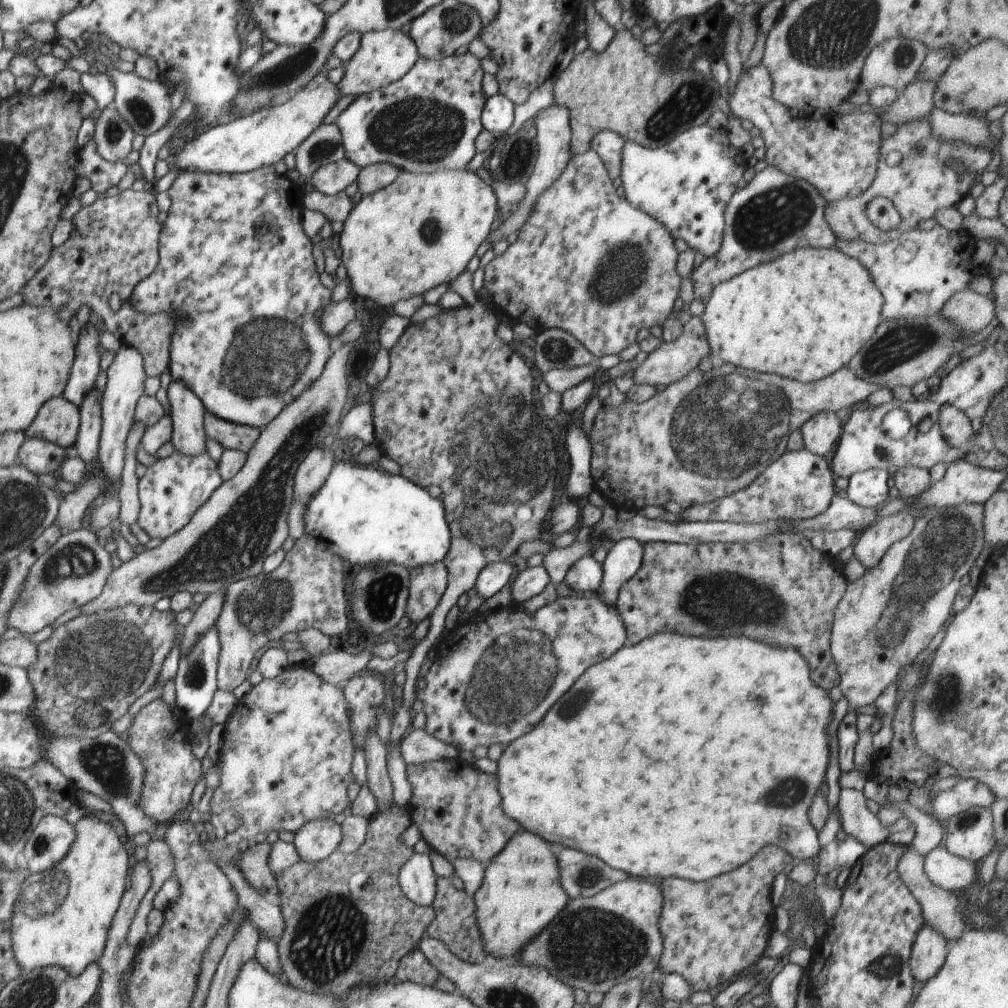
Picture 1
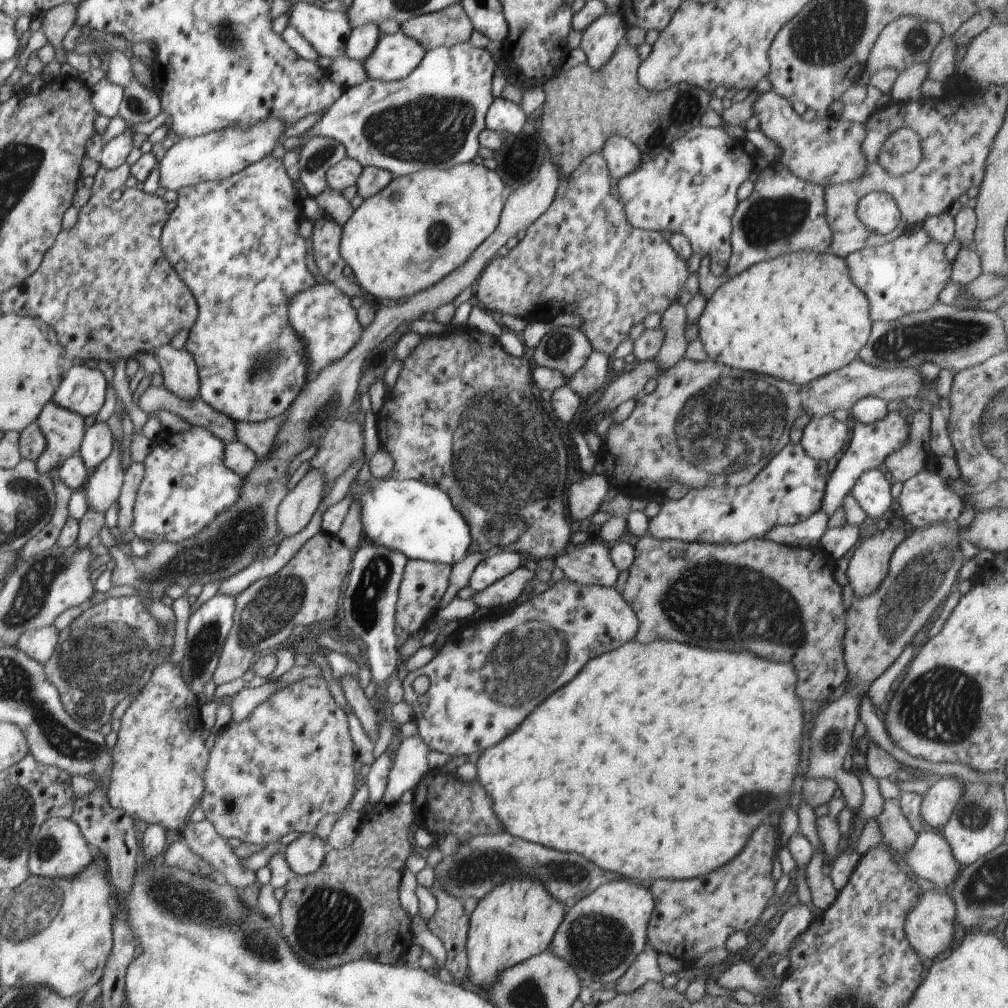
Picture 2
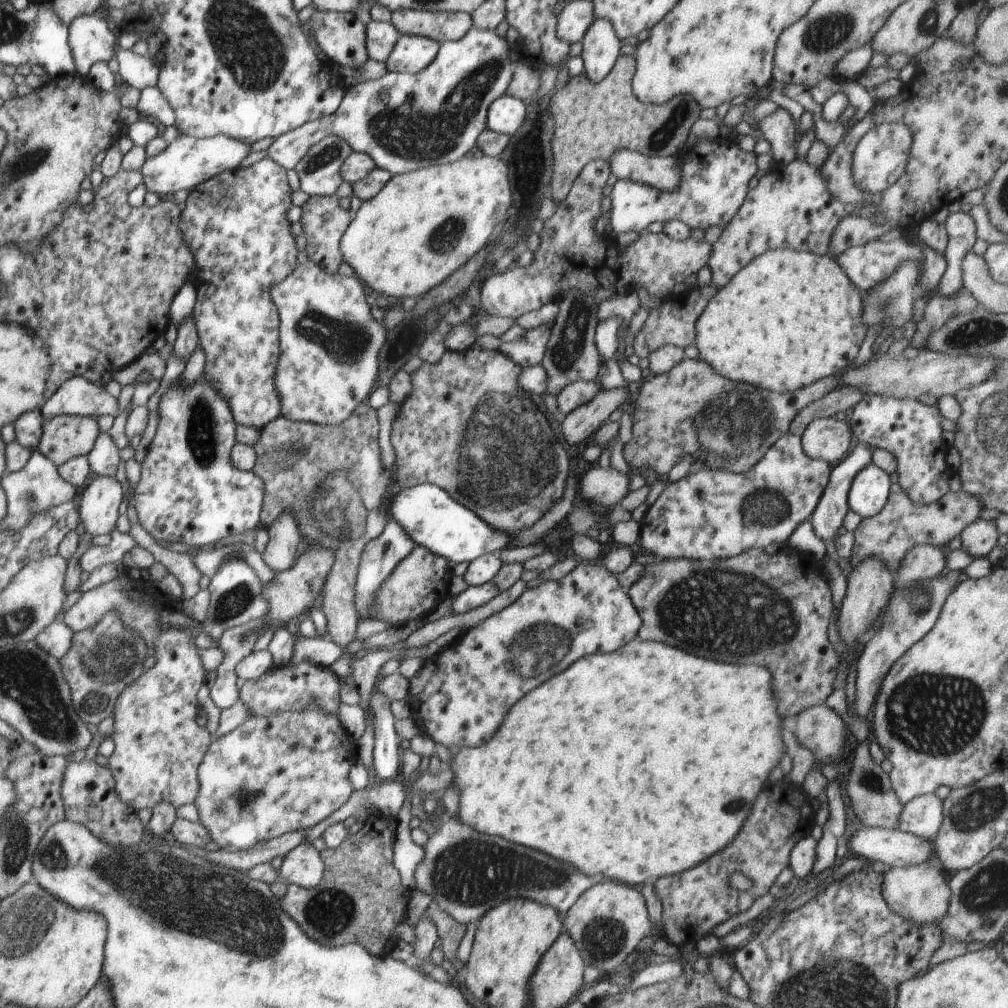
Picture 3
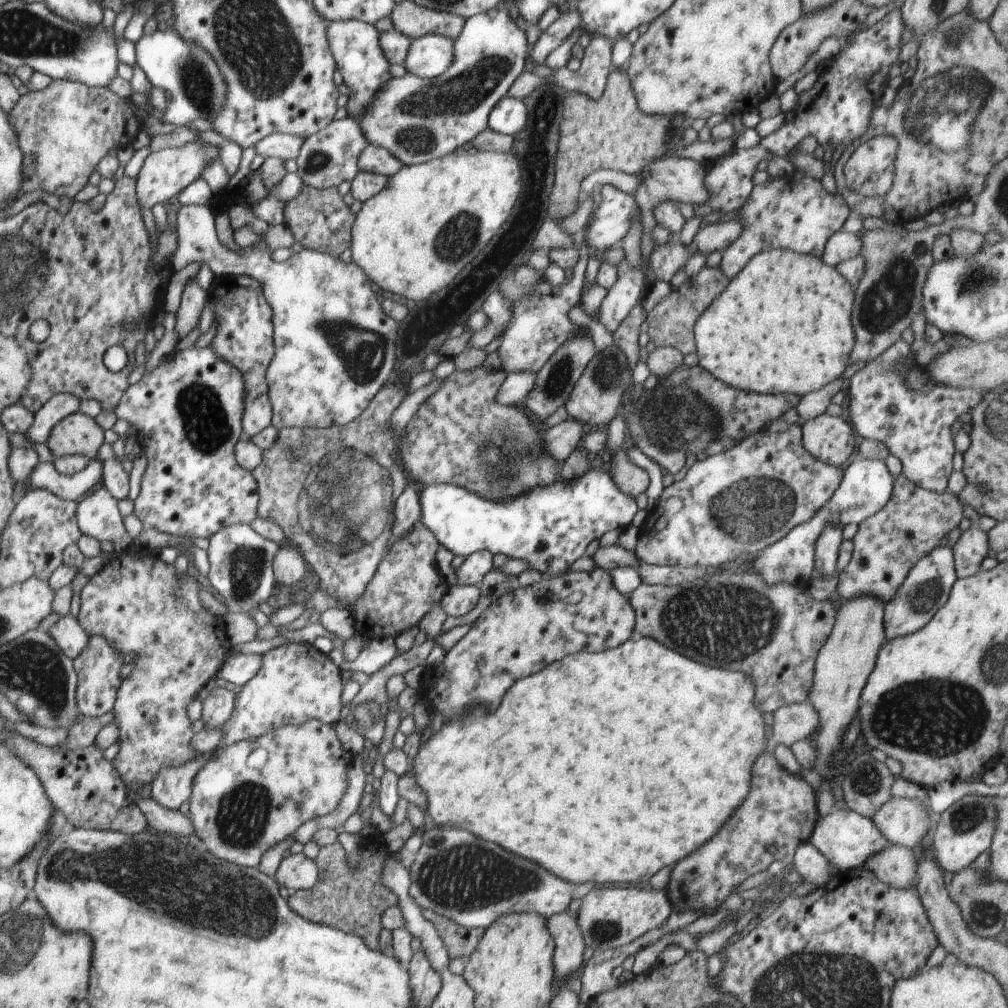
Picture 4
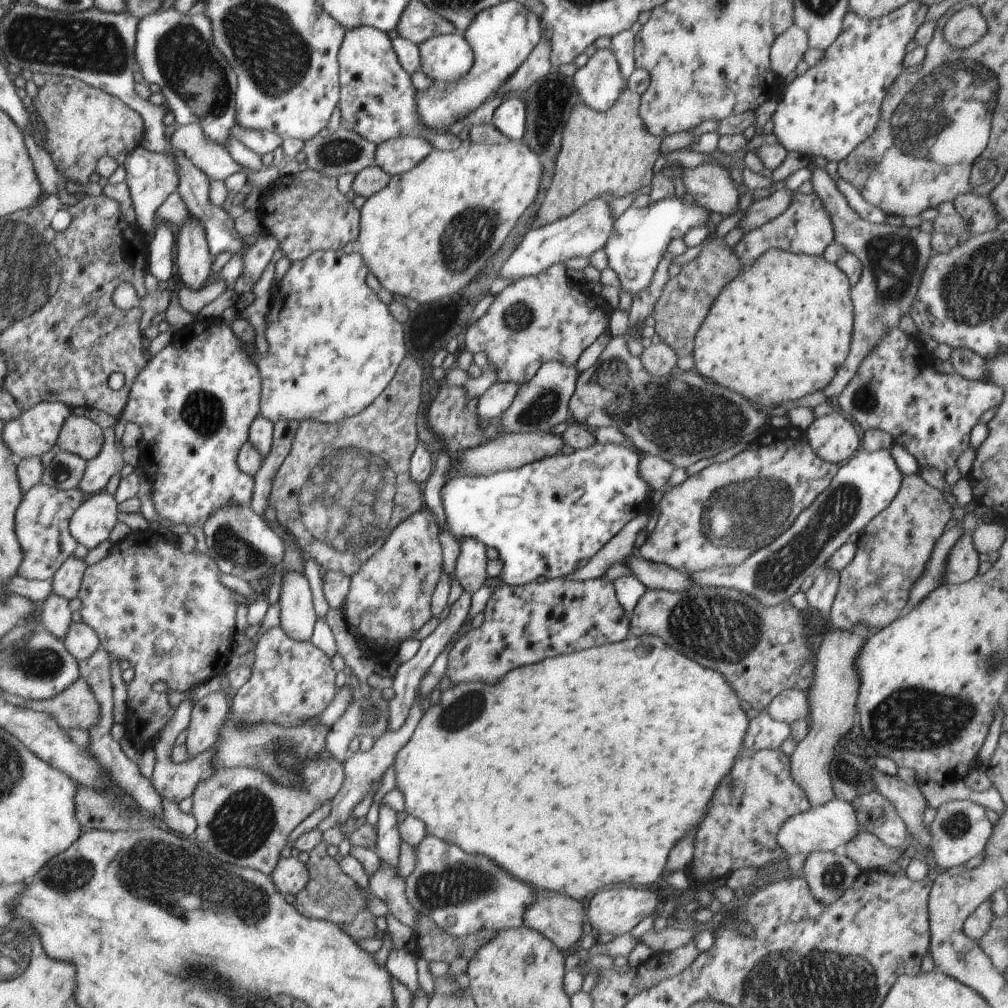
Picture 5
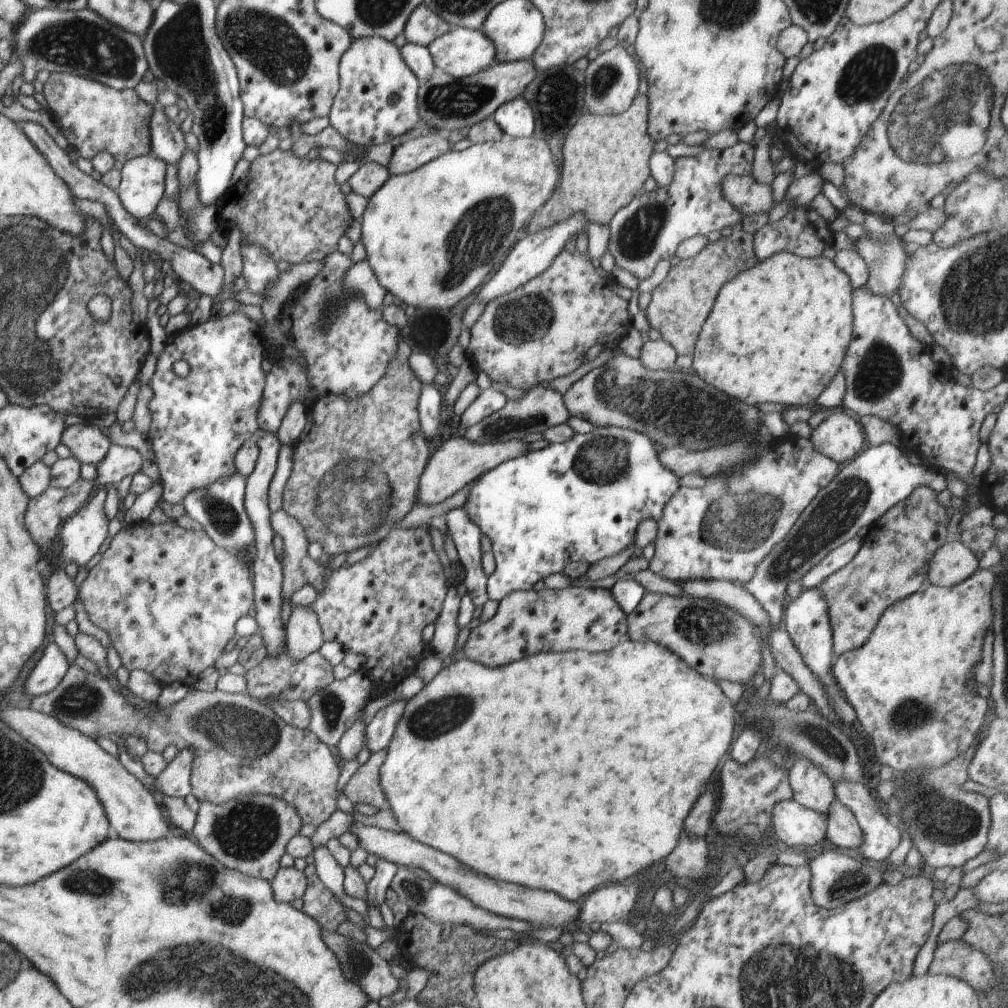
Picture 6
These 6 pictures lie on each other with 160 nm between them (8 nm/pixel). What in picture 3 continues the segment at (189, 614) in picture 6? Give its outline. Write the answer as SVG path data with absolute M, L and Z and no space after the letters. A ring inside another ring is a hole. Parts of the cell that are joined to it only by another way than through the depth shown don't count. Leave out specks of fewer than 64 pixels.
M124 572L112 582L86 591L59 618L76 633L96 626L107 612L118 611L125 627L140 635L148 647L155 648L152 653L156 657L154 667L129 684L115 702L111 736L115 748L108 758L108 766L115 780L115 795L136 812L144 808L153 809L158 803L170 803L177 809L197 800L198 767L214 741L208 729L196 722L196 711L200 707L196 693L207 684L208 674L200 660L200 649L192 639L195 629L161 631L157 619L159 612L164 608L173 610L173 604L162 593L158 592L157 596L155 586L147 587L144 592L149 601L141 604L131 602L122 589L136 585L143 588L134 578L130 578L128 572Z

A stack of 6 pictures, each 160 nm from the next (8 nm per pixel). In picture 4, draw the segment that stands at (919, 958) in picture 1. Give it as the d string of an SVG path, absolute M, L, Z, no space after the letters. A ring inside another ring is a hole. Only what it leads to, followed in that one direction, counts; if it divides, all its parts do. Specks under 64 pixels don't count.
M891 845L884 852L872 854L863 867L879 880L896 888L912 888L917 885L916 866L918 853L906 847Z

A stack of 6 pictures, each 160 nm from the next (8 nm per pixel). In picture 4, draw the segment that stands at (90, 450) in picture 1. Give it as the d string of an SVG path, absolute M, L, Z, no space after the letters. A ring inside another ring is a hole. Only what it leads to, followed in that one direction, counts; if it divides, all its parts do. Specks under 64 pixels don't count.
M105 443L99 450L98 460L102 460L102 485L118 501L129 496L129 474L125 472L120 460L116 460L112 445Z

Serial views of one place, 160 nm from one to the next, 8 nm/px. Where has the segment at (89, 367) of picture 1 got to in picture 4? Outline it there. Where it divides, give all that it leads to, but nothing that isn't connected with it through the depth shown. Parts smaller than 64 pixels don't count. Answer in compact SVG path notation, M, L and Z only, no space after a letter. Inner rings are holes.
M212 344L204 348L190 346L185 350L174 350L170 355L164 357L162 362L150 373L144 374L135 384L128 386L124 392L118 406L114 408L114 414L120 420L127 421L130 426L137 430L138 450L144 450L148 458L148 466L142 476L142 486L140 486L140 496L134 501L134 514L142 522L144 528L152 528L162 533L172 536L210 539L218 530L232 526L232 524L251 524L252 520L258 516L257 507L259 495L257 492L257 483L250 471L242 469L235 458L235 448L243 436L242 414L246 408L246 380L242 378L240 370L236 370L232 364L224 362L212 348ZM58 394L48 401L34 416L34 423L25 433L28 440L36 444L46 444L50 440L52 431L65 417L77 412L80 400L72 394Z

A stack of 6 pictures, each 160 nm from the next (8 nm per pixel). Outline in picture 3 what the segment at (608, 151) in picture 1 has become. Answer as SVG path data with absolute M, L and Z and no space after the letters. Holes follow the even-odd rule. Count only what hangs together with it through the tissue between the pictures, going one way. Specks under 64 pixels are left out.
M616 149L609 158L617 179L628 179L653 186L657 191L673 191L680 180L678 155L649 157L630 149Z

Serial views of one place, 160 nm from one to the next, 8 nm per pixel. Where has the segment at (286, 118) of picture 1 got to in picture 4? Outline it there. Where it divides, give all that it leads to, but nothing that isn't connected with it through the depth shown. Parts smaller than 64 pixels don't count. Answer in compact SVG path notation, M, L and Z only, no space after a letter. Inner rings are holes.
M188 144L180 148L166 148L158 152L150 153L143 162L140 172L136 176L136 200L138 208L151 209L159 204L170 203L173 196L180 194L189 184L192 184L196 178L202 176L206 166L212 160L219 160L220 150L218 146L212 144Z

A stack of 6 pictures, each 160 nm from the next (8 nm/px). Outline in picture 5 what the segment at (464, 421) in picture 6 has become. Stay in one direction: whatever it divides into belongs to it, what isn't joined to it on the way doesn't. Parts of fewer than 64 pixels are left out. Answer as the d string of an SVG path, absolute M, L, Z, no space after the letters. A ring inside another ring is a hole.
M496 382L479 397L477 413L482 422L486 418L498 418L511 407L520 385L515 382Z

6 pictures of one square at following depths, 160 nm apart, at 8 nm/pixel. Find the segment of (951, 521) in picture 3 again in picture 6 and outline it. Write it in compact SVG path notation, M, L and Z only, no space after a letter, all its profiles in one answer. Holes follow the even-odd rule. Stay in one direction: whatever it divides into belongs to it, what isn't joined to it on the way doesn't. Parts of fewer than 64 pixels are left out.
M928 485L917 486L908 498L887 511L888 536L884 513L862 538L858 554L818 586L828 603L833 628L833 651L838 656L862 646L890 605L904 600L927 585L930 560L950 539L947 531L950 509L937 501L937 492Z

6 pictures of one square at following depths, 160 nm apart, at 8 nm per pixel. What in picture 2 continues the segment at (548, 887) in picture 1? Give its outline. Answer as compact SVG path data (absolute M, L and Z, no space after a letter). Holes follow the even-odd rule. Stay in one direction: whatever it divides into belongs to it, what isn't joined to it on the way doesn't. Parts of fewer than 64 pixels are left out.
M530 877L506 879L486 893L472 911L467 934L468 979L486 990L506 969L549 948L564 920L565 904L552 898L548 889Z

